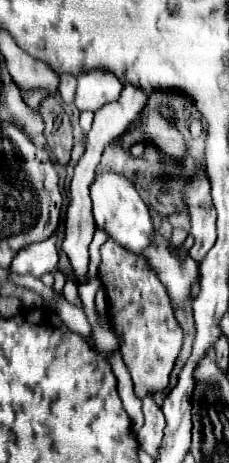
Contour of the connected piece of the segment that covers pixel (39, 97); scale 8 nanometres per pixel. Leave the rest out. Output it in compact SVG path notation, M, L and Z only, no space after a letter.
M28 90L28 92L24 92L24 100L30 104L30 108L34 108L34 110L38 110L38 104L44 100L48 96L48 92L46 90Z

